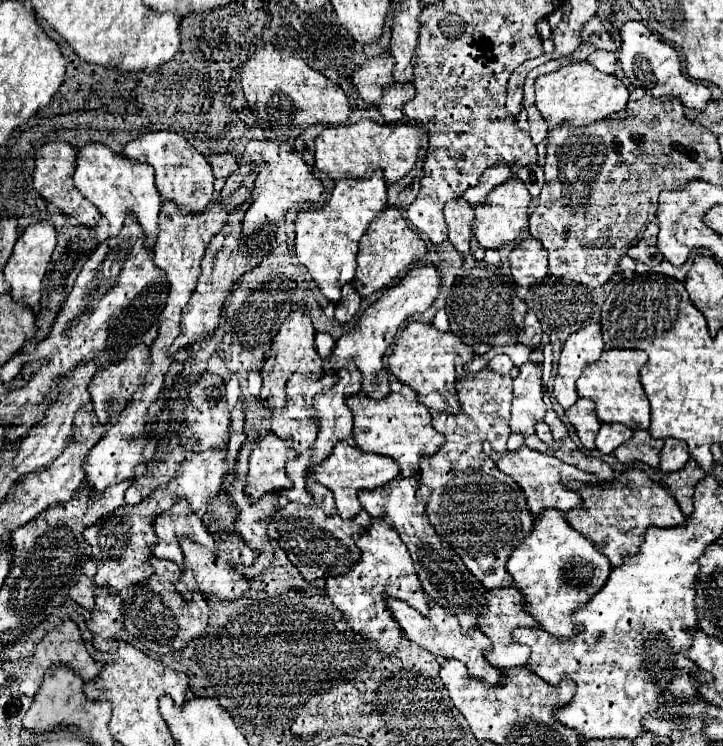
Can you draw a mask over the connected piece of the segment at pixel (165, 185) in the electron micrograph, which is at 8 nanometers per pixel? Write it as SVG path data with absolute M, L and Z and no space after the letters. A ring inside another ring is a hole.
M148 132L130 140L124 146L124 156L134 162L146 162L156 170L156 188L164 200L174 200L186 214L196 214L206 208L212 200L214 174L206 158L192 146L182 134L176 132Z

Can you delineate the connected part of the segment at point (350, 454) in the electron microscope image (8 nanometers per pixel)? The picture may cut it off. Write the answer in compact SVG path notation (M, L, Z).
M346 440L338 442L332 448L330 456L322 464L310 466L310 470L308 470L310 478L324 484L334 494L338 516L344 518L344 520L352 520L360 512L360 502L358 502L358 492L360 490L380 488L388 480L394 480L398 474L400 472L398 472L398 466L394 466L394 460L390 460L386 456L378 456L378 454L360 452L356 446L350 446Z

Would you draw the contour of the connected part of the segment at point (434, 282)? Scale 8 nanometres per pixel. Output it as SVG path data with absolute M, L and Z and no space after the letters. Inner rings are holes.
M428 264L428 266L412 268L396 286L388 288L380 300L376 300L372 306L369 306L360 316L358 324L348 334L342 334L342 338L336 342L334 364L344 364L346 360L354 360L358 370L364 376L362 390L366 390L366 396L382 398L388 394L388 372L382 364L384 352L392 344L396 332L400 330L400 326L406 322L410 314L426 312L432 306L432 302L438 296L438 288L440 288L440 274L436 266Z

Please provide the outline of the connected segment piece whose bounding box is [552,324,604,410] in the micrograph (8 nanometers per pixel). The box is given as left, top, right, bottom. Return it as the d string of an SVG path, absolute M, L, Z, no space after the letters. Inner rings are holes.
M588 324L586 328L570 334L562 346L560 358L558 358L558 374L554 378L552 394L556 402L566 410L576 400L578 394L574 392L574 384L582 370L600 358L604 350L600 324Z

